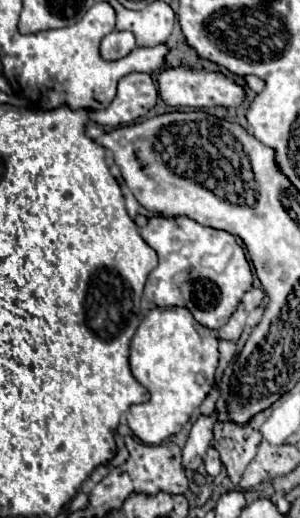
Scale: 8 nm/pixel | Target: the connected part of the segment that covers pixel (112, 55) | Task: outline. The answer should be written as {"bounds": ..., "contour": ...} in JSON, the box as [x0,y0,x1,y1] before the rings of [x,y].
{"bounds":[99,31,135,61],"contour":[[[113,31],[103,37],[99,53],[105,61],[117,61],[135,49],[135,35],[131,31]]]}

